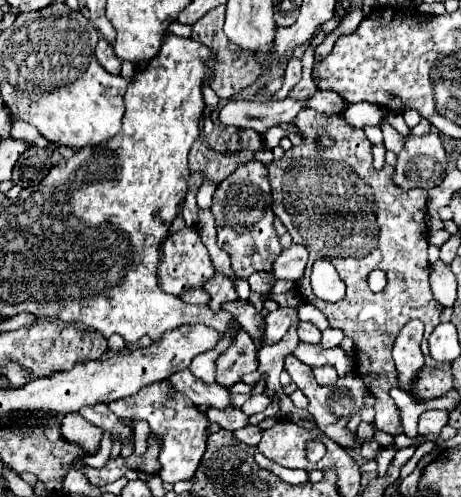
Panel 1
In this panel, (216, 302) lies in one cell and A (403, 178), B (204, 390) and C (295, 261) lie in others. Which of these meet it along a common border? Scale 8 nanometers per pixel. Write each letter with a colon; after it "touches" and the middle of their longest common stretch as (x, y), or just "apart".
A: apart
B: apart
C: apart

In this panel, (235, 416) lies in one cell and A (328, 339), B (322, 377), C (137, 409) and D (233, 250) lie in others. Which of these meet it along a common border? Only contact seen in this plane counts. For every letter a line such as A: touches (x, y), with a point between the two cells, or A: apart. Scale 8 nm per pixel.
A: apart
B: apart
C: touches (207, 418)
D: apart

